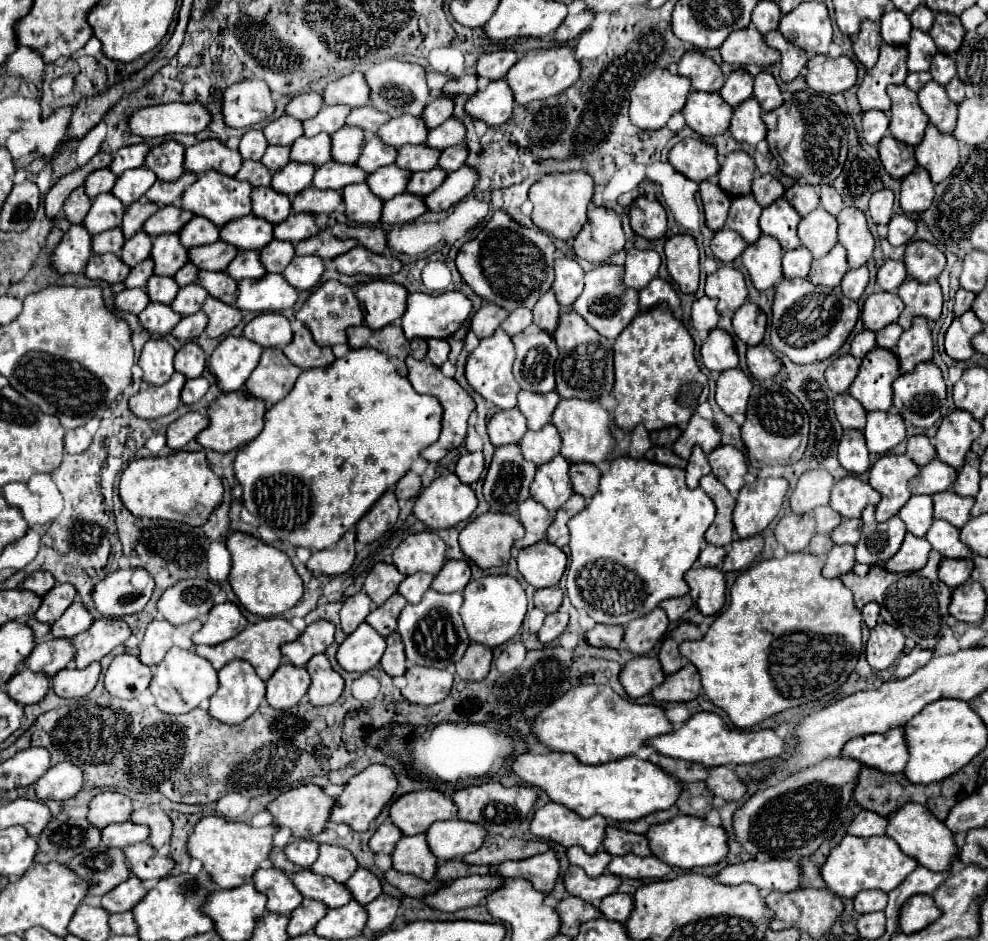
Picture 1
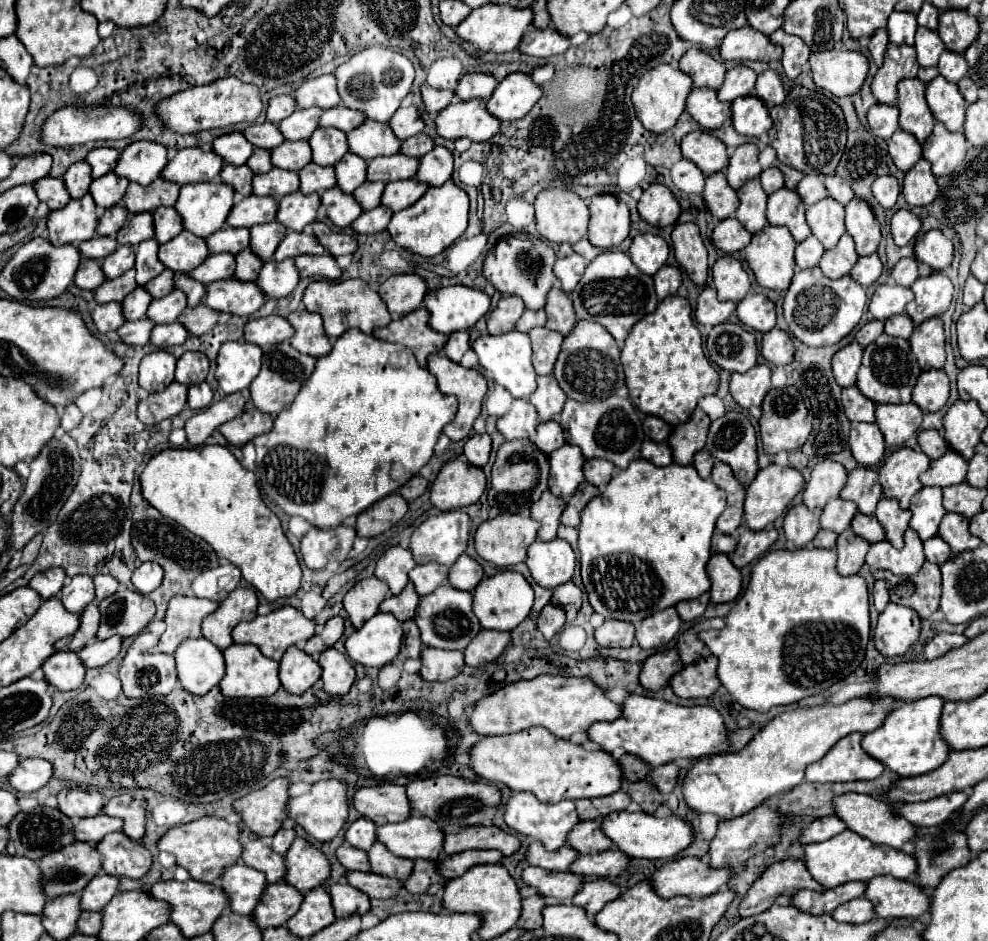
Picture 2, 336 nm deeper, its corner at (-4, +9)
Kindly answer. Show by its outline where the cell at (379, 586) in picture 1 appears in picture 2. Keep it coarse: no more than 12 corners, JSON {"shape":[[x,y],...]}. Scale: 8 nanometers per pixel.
{"shape":[[389,547],[375,577],[401,593],[415,567],[409,549]]}

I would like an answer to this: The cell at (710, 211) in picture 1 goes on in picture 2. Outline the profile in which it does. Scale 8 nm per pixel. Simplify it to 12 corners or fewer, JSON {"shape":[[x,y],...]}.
{"shape":[[721,171],[705,179],[703,199],[717,219],[733,217],[737,193]]}

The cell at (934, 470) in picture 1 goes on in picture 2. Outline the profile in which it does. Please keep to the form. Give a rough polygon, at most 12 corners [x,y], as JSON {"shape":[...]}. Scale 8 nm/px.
{"shape":[[947,451],[921,475],[922,485],[965,481],[967,461]]}

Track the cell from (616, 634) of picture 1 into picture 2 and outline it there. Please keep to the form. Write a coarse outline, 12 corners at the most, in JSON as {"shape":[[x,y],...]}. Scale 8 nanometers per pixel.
{"shape":[[607,619],[597,631],[601,647],[631,647],[635,627]]}

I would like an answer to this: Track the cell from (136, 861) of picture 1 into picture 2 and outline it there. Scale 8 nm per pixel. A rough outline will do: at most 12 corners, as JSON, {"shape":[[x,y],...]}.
{"shape":[[121,831],[95,849],[107,875],[139,879],[151,853]]}

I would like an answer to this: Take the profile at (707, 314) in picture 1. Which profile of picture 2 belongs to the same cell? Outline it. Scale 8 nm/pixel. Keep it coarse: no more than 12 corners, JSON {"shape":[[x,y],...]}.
{"shape":[[713,287],[697,299],[695,319],[701,325],[719,325],[735,311],[735,303],[717,299]]}

